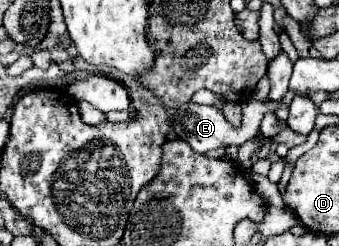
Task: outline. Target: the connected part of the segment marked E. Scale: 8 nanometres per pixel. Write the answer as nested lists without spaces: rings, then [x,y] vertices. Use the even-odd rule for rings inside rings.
[[[288,91],[280,103],[270,103],[270,101],[264,101],[264,103],[262,103],[262,101],[244,102],[242,105],[243,118],[239,127],[234,127],[232,123],[228,123],[226,117],[224,117],[224,113],[222,113],[218,107],[188,103],[186,115],[184,115],[184,117],[178,117],[172,127],[174,127],[174,131],[178,133],[178,137],[184,139],[196,153],[206,153],[206,151],[210,151],[210,149],[218,149],[218,147],[242,145],[242,143],[246,143],[248,139],[252,139],[252,137],[258,133],[264,111],[274,111],[274,109],[278,109],[280,105],[290,106],[294,96],[296,96],[295,92]]]

